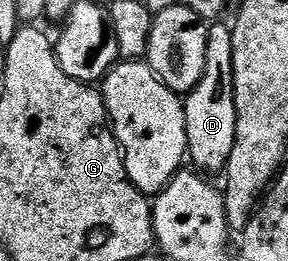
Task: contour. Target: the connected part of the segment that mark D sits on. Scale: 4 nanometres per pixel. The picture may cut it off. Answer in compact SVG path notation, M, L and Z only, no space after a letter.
M214 22L209 25L204 78L200 78L200 82L184 100L188 156L191 161L194 159L196 164L194 166L206 174L211 174L210 172L221 173L225 169L236 142L236 94L234 93L234 67L232 66L232 28L229 23L222 23Z

